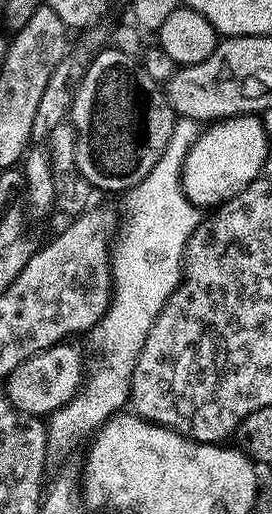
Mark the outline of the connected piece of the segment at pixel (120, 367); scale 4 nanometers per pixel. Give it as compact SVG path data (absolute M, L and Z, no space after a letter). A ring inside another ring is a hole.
M178 117L172 139L168 139L168 147L164 155L160 155L160 163L156 163L149 175L135 189L129 190L125 198L130 226L127 229L125 226L112 257L112 302L100 326L101 332L106 332L106 369L91 381L89 378L71 404L49 414L46 440L51 454L62 449L56 441L74 441L91 427L88 416L92 417L94 426L101 427L130 400L130 379L138 363L138 353L158 313L183 278L183 253L196 228L196 207L182 189L182 169L199 132L199 122ZM80 409L86 409L88 416Z

